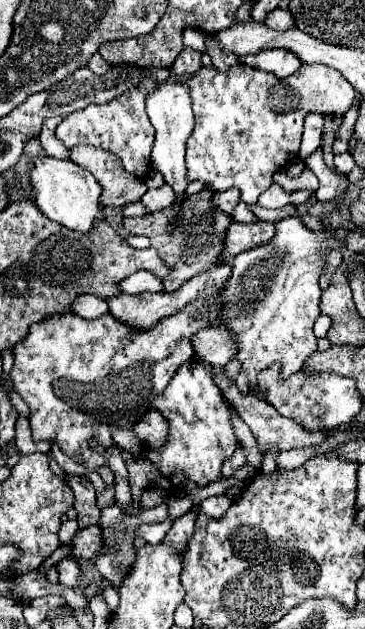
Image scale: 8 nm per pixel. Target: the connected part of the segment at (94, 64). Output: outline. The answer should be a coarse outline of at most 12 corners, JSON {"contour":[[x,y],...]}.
{"contour":[[98,52],[89,59],[88,67],[98,76],[116,68]]}

